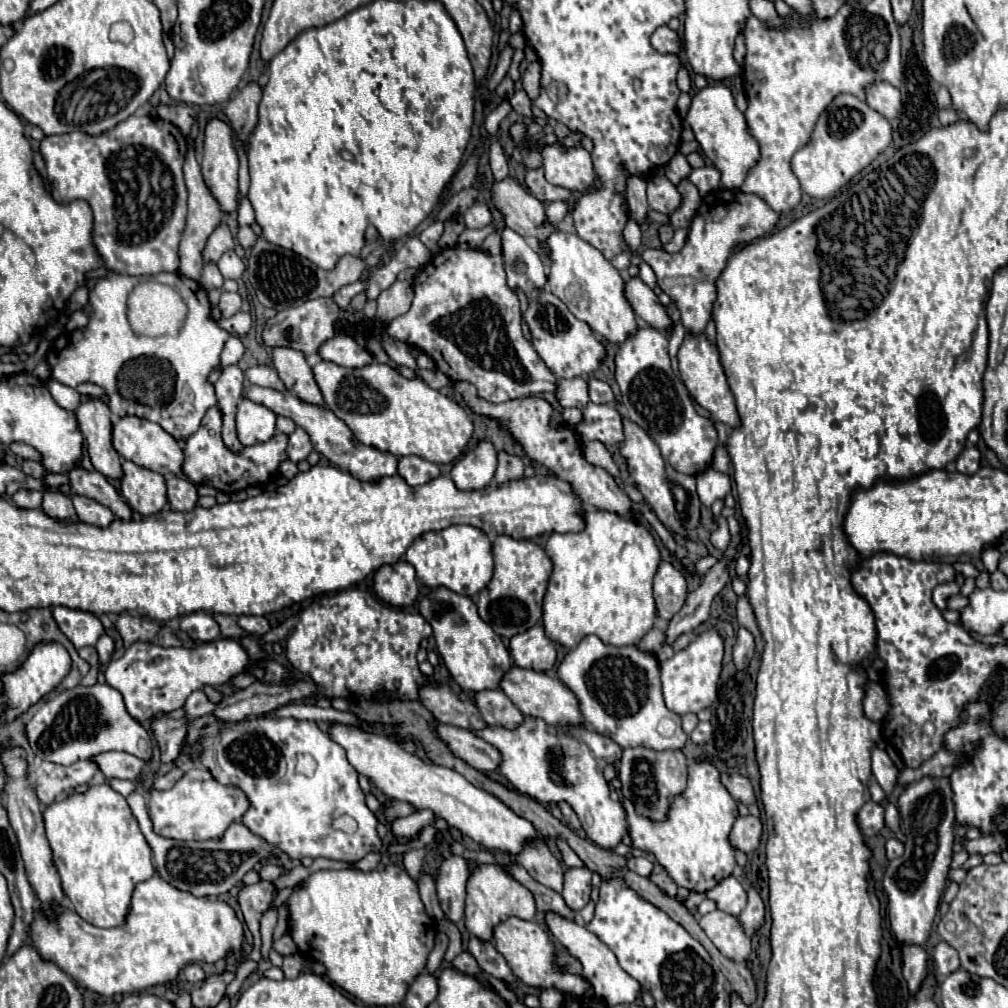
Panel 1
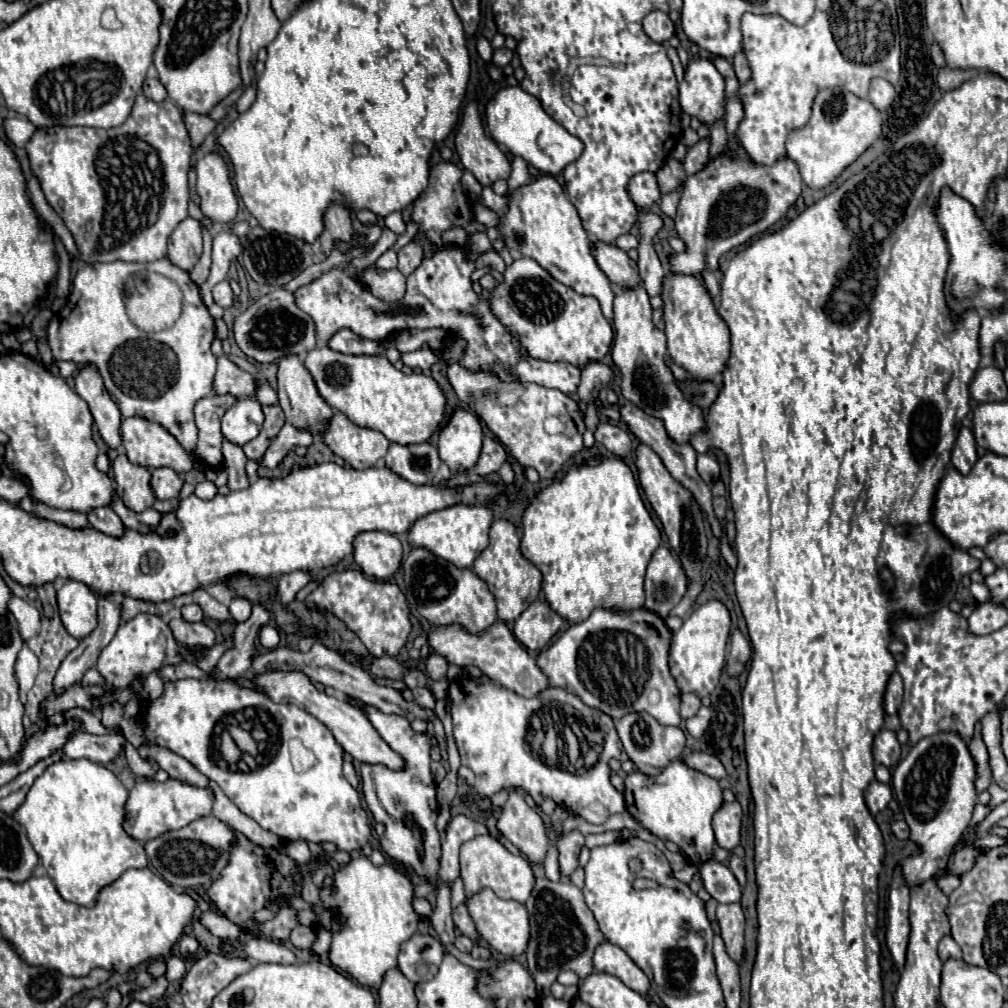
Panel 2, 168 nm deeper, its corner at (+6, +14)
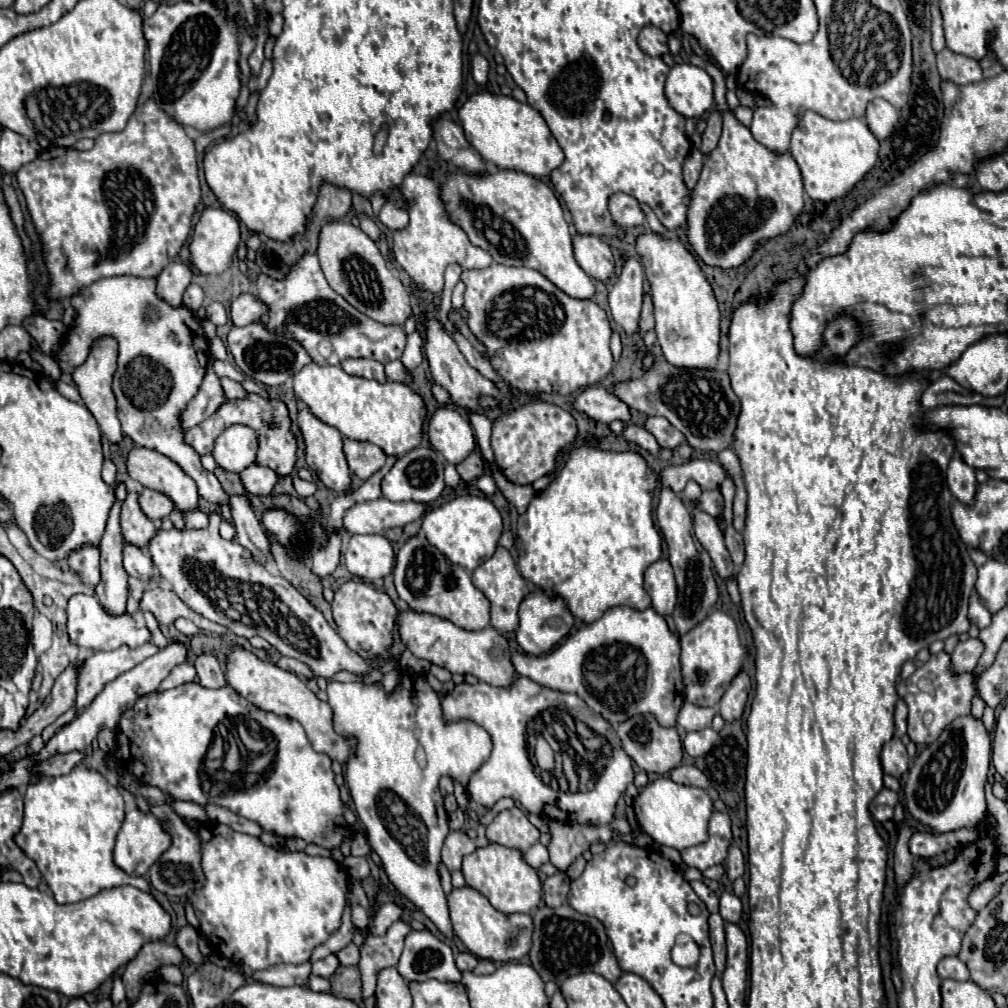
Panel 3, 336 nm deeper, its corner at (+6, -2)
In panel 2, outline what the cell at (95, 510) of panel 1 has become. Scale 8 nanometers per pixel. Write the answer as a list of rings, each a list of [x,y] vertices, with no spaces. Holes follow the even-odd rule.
[[[100,506],[96,510],[88,512],[88,522],[92,528],[110,534],[110,536],[120,536],[120,528],[124,528],[124,524],[120,522],[120,518],[112,512],[110,506]]]

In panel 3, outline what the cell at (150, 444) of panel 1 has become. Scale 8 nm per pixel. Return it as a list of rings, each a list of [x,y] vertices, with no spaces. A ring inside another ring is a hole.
[[[132,448],[128,454],[128,474],[142,486],[166,494],[182,514],[198,508],[196,482],[176,462],[156,450]]]

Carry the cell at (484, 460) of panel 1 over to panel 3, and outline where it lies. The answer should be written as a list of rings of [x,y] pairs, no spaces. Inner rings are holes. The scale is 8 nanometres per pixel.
[[[442,406],[432,414],[428,422],[428,438],[450,464],[458,464],[476,448],[470,422],[448,406]]]

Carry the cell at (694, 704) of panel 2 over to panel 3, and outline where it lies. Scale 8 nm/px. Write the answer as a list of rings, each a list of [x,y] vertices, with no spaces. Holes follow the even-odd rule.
[[[684,702],[678,718],[676,718],[676,724],[680,728],[684,728],[686,732],[692,732],[692,730],[704,730],[708,726],[712,726],[712,718],[714,718],[714,708],[702,708],[702,706],[696,706],[692,702]]]

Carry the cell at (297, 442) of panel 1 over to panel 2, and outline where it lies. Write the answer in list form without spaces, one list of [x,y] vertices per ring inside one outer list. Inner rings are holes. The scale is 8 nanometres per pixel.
[[[286,422],[280,430],[280,434],[276,436],[276,440],[272,442],[272,446],[268,448],[268,452],[262,458],[260,466],[266,468],[276,468],[276,464],[280,464],[284,460],[284,456],[294,448],[294,446],[310,446],[314,440],[314,436],[304,430],[304,428],[296,428],[290,422]]]

